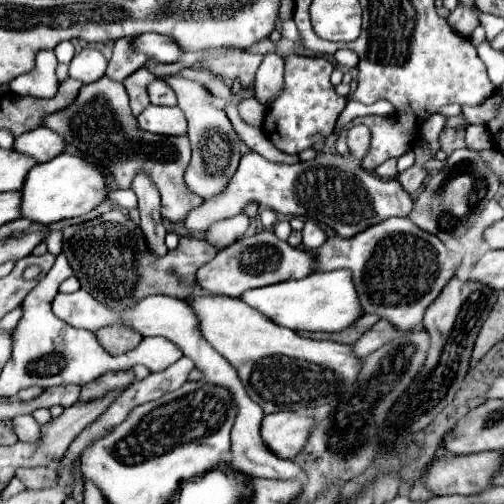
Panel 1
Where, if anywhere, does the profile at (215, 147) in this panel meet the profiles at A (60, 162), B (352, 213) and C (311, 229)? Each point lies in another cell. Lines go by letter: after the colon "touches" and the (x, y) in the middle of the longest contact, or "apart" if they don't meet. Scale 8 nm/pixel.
A: apart
B: touches (227, 183)
C: apart

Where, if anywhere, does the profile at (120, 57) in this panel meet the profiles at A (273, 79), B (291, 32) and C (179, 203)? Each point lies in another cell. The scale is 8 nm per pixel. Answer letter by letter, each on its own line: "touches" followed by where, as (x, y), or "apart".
A: apart
B: apart
C: touches (113, 79)

